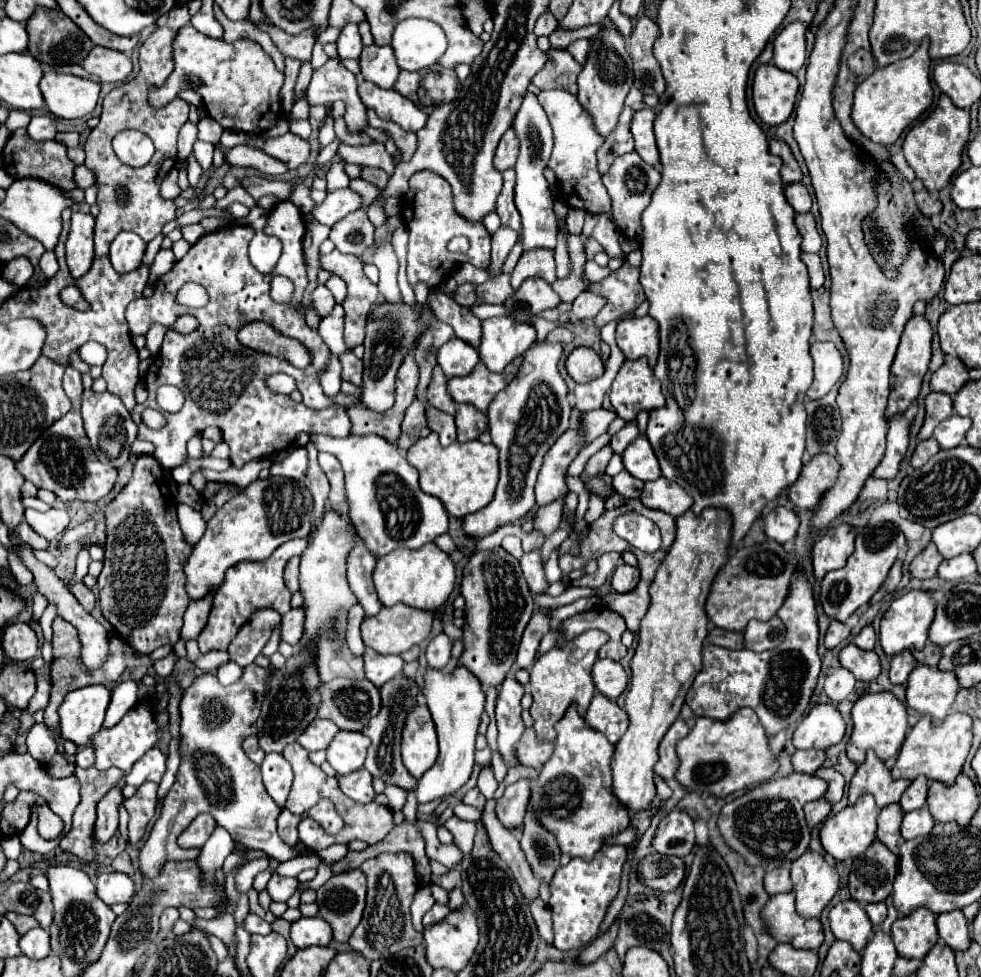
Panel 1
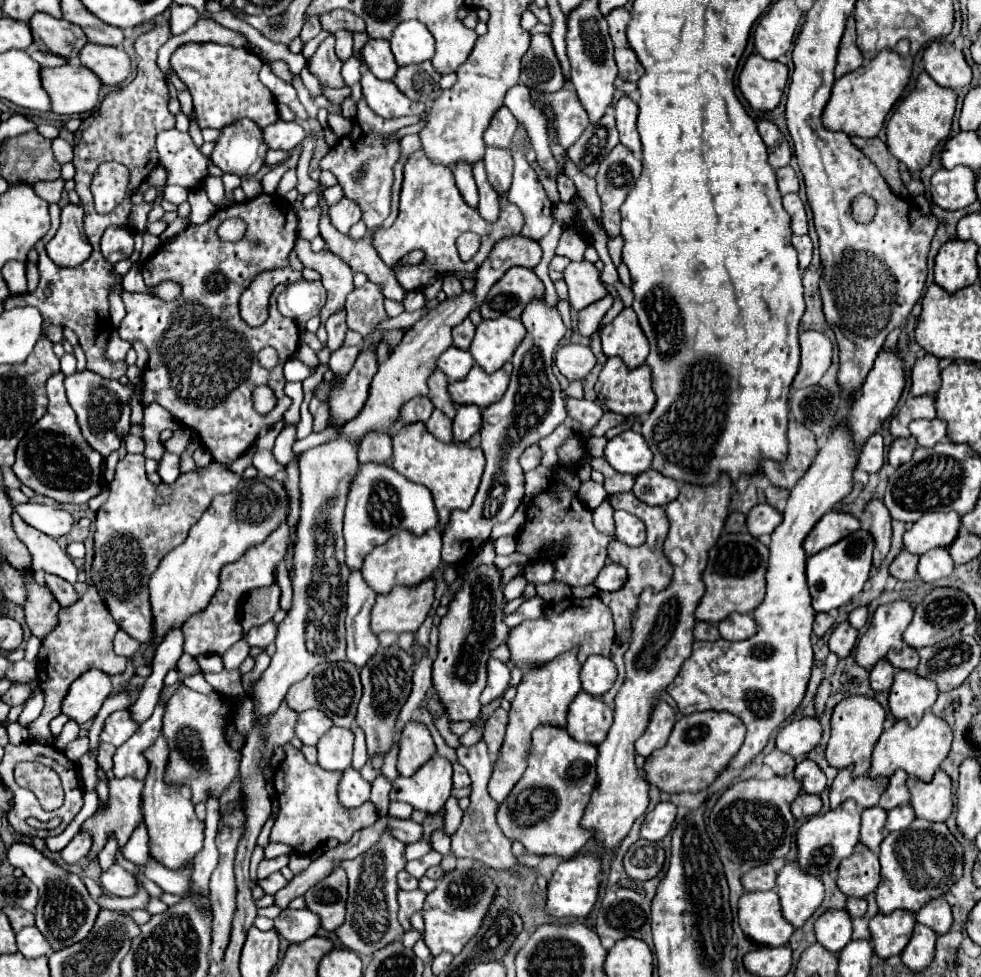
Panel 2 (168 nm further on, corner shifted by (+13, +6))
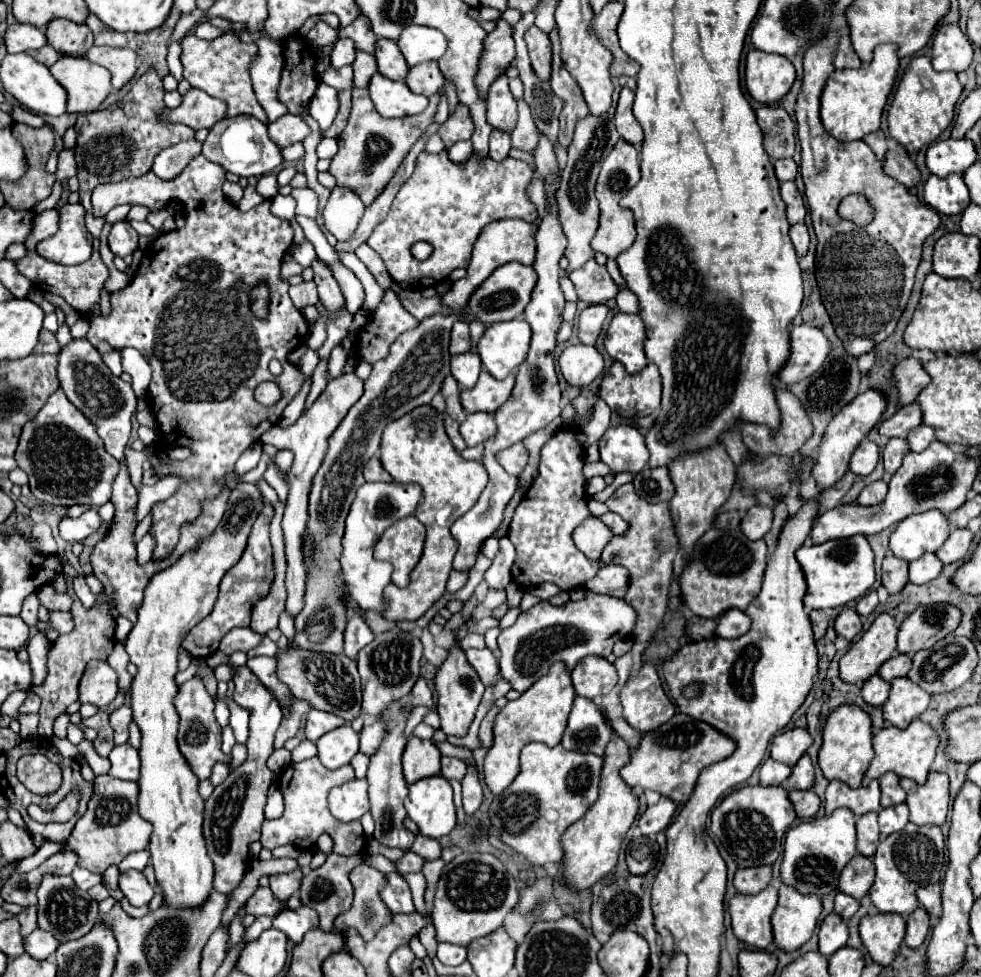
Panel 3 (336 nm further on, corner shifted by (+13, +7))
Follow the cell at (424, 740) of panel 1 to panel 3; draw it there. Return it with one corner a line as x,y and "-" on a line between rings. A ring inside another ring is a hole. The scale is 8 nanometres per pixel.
412,735
406,743
402,765
404,765
406,783
412,785
418,779
440,773
440,751
432,741
418,739
416,735

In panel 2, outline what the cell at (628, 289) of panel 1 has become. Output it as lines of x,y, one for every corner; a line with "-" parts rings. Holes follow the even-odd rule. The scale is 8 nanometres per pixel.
608,294
602,300
598,300
596,304
590,304
588,308
580,310
580,316
578,316
578,330
580,330
580,334
590,338
598,330
600,320
610,310
610,306
612,306
612,296

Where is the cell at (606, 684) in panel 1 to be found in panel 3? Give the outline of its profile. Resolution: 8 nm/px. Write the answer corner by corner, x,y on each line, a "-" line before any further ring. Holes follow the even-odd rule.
588,657
574,667
572,681
578,695
594,699
610,693
618,683
618,675
614,665
604,657

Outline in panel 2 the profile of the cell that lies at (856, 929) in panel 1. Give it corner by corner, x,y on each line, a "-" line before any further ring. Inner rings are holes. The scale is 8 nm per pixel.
826,910
816,920
816,938
830,952
838,954
852,940
852,920
846,910

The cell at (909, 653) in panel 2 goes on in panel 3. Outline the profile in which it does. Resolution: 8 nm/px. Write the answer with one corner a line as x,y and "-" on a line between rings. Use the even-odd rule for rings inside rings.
898,653
892,659
888,659
888,663
884,663
884,667
880,667
878,675
882,679
886,679
886,681
892,681
896,677
908,675
910,667
912,667
912,657
910,655
904,655
904,653

